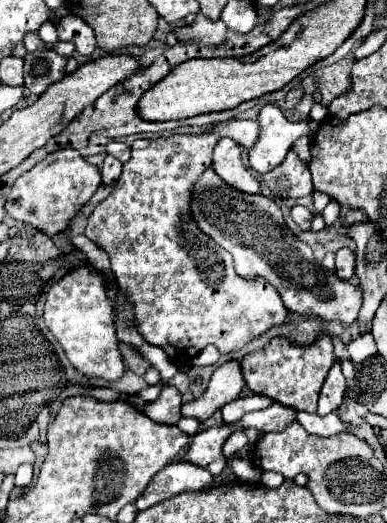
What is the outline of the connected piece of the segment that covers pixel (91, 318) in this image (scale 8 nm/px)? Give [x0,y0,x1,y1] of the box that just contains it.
[43,265,125,381]

